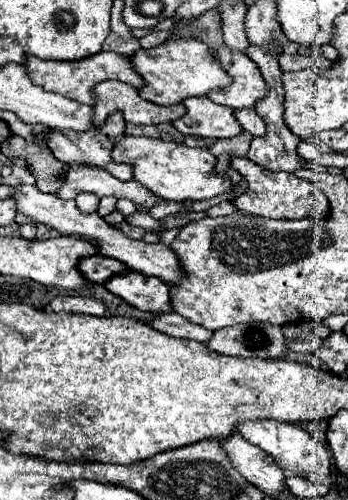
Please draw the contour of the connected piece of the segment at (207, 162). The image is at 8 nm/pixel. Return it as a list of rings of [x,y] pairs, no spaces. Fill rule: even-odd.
[[[125,135],[123,139],[115,141],[113,161],[133,165],[135,181],[167,201],[205,201],[233,193],[233,181],[215,171],[217,157],[209,151],[209,147],[187,147],[183,143],[177,145],[161,139]]]

